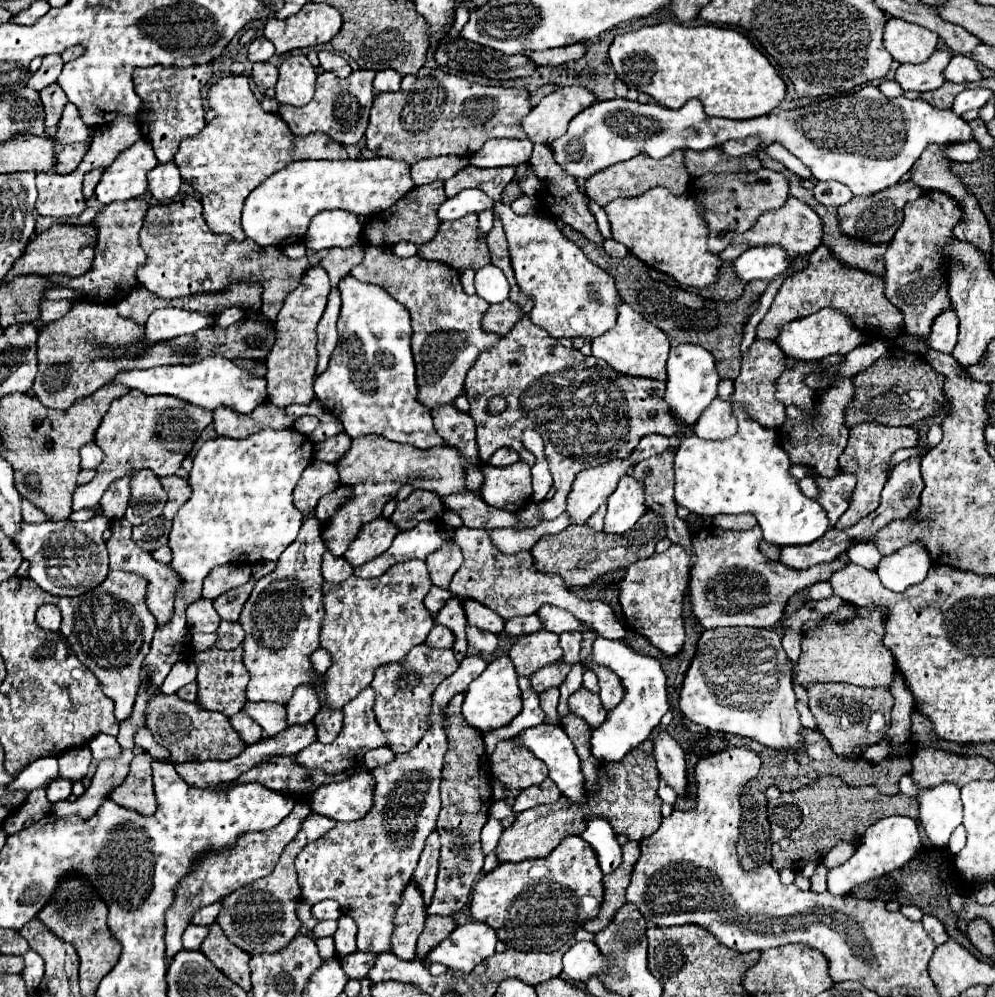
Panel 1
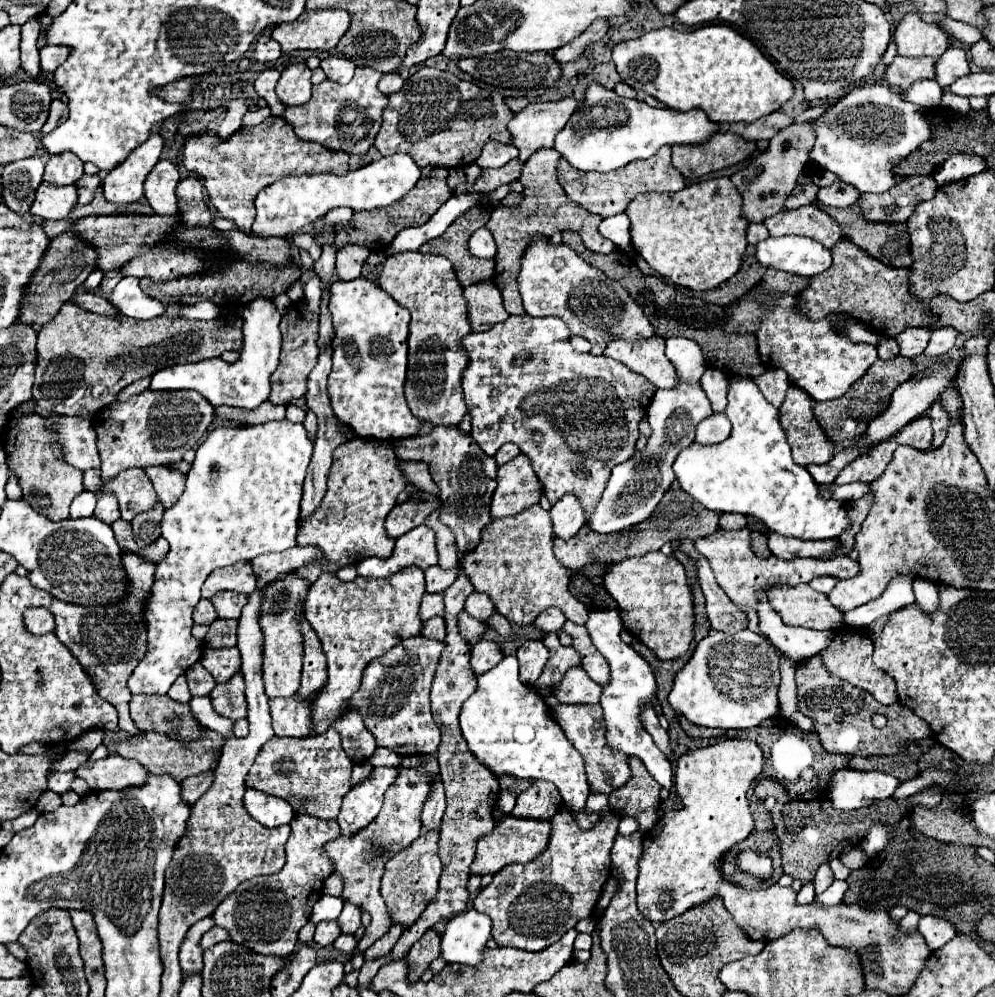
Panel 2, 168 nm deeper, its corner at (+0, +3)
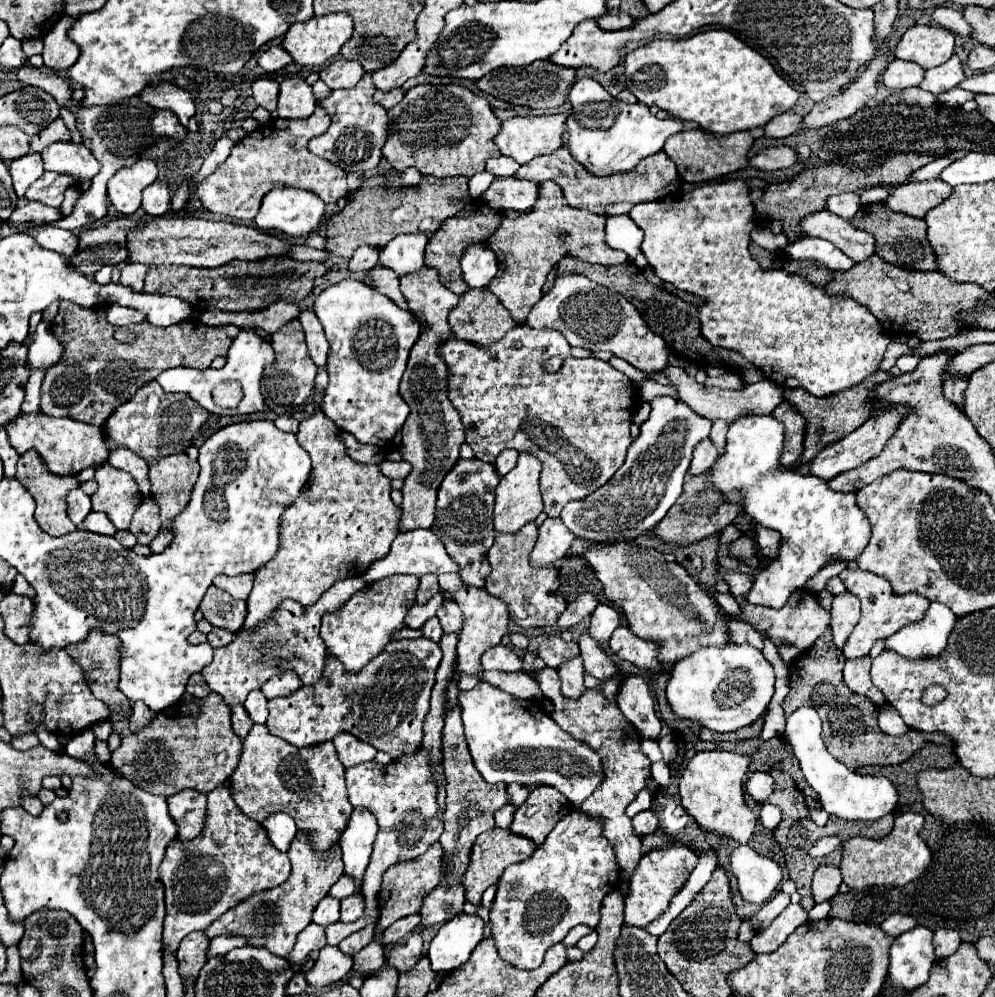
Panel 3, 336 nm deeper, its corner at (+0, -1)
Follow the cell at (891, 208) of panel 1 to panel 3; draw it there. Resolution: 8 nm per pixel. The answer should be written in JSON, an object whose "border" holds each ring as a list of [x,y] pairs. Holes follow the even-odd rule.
{"border":[[[941,179],[923,181],[923,183],[905,183],[891,189],[889,197],[885,199],[887,209],[903,215],[913,215],[923,219],[925,213],[937,207],[943,199],[951,195],[953,187],[943,183]]]}

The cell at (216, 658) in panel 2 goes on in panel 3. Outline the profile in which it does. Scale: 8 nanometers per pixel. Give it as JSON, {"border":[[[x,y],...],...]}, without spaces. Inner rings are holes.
{"border":[[[351,577],[335,583],[325,595],[313,603],[313,607],[301,607],[299,603],[285,599],[275,615],[255,631],[239,631],[237,639],[225,647],[213,651],[213,661],[203,667],[201,675],[205,677],[207,685],[219,693],[227,705],[243,703],[247,693],[261,687],[261,669],[273,669],[273,661],[281,661],[279,667],[287,667],[297,671],[299,679],[305,685],[313,685],[321,679],[325,663],[327,663],[327,649],[323,639],[319,637],[319,621],[325,613],[337,611],[355,591],[363,589],[365,581],[361,577]]]}

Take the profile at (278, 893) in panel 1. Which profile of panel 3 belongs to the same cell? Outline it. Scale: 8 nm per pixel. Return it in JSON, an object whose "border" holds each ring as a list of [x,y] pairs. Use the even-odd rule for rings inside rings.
{"border":[[[297,831],[295,839],[291,841],[289,859],[291,875],[285,883],[249,895],[247,899],[243,899],[243,903],[237,903],[235,907],[231,907],[231,911],[225,911],[219,919],[215,919],[211,927],[207,927],[205,935],[209,939],[217,935],[243,935],[251,947],[263,947],[275,953],[277,957],[287,957],[291,953],[291,947],[295,945],[297,935],[311,923],[311,913],[317,903],[327,895],[329,887],[343,875],[339,845],[335,843],[329,853],[321,855],[311,847],[311,839],[305,831]]]}

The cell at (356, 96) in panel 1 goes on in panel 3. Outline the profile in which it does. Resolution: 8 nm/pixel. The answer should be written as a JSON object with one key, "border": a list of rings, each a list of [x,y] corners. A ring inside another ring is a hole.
{"border":[[[365,73],[363,79],[351,89],[335,89],[329,97],[321,99],[319,105],[329,113],[331,125],[329,129],[309,141],[309,151],[317,157],[323,157],[337,167],[349,171],[369,171],[377,167],[381,159],[381,147],[387,139],[387,125],[389,117],[383,107],[373,101],[375,85],[371,83],[371,75]]]}

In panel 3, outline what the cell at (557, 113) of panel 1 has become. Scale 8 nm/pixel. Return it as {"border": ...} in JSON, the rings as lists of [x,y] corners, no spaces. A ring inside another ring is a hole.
{"border":[[[567,113],[507,119],[501,123],[495,143],[503,155],[513,157],[523,165],[533,157],[553,153],[563,145],[565,119]]]}

